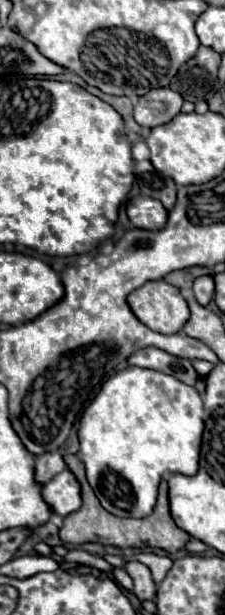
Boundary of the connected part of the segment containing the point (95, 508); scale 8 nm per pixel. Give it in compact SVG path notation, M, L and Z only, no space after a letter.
M66 453L64 459L66 459L68 469L76 475L76 479L82 485L82 507L78 511L66 515L64 517L64 523L60 527L60 539L64 543L80 545L80 543L98 541L102 545L114 545L114 547L120 547L120 549L124 549L124 547L136 547L136 549L158 547L158 549L164 549L168 553L178 553L190 541L190 535L186 531L182 531L174 523L174 519L170 515L170 507L168 507L168 485L166 485L166 481L162 481L162 485L160 485L158 503L156 503L154 513L150 517L144 517L144 519L120 519L120 517L114 517L112 513L108 513L106 509L102 509L98 497L94 495L94 491L90 489L90 485L86 481L86 473L84 473L82 461L76 455L70 455L70 453Z

